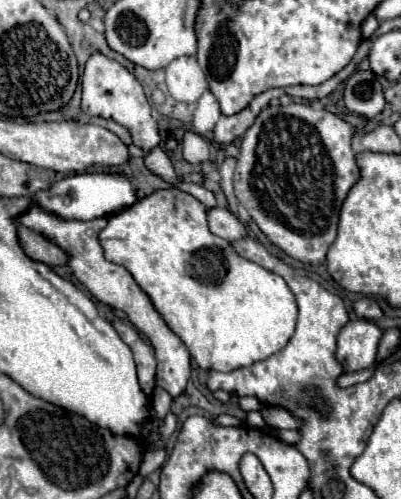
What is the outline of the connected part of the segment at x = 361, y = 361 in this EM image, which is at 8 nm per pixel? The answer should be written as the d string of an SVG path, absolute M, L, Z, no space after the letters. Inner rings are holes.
M349 321L337 337L337 361L343 371L361 371L375 363L381 329L373 321Z

